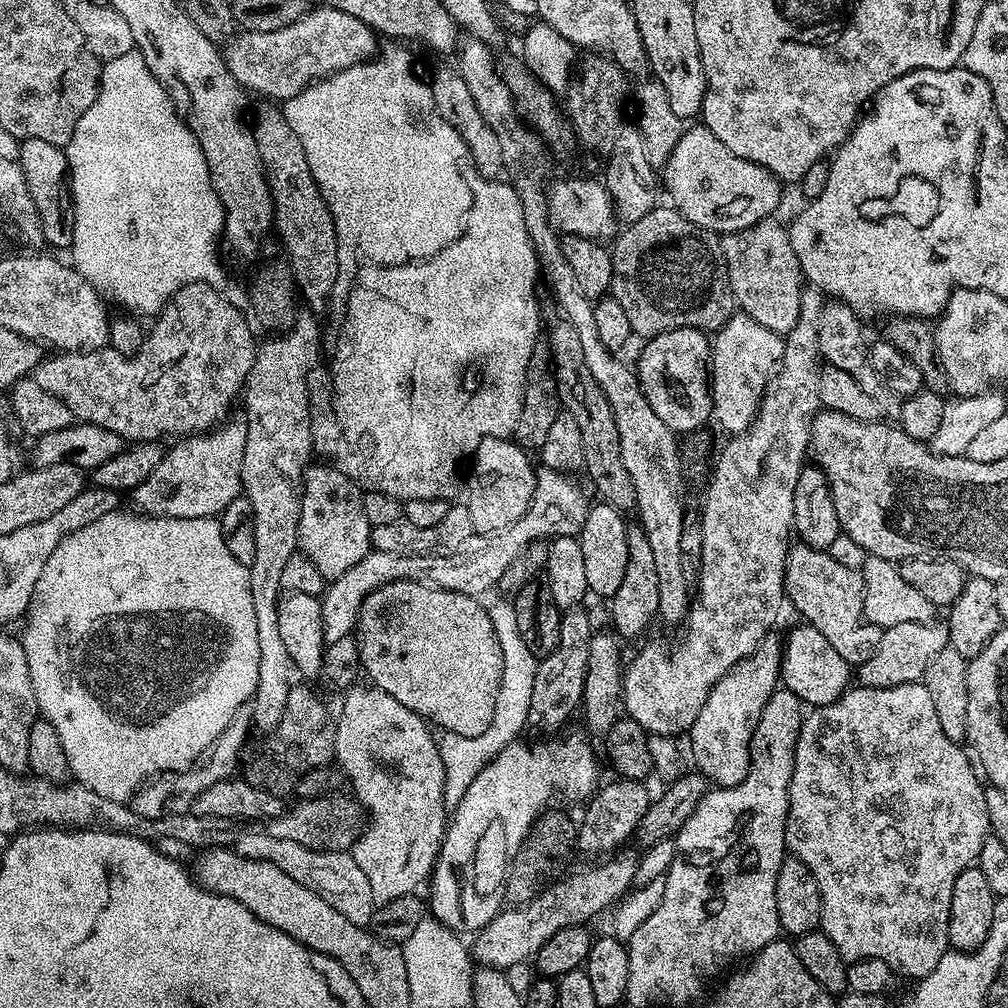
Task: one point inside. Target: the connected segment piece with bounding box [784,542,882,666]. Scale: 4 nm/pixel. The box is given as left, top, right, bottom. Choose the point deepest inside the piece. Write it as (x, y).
(830, 596)

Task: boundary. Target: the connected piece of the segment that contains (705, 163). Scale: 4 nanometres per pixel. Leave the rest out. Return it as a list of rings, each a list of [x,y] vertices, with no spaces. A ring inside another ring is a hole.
[[[703,126],[689,127],[685,131],[678,146],[663,165],[662,180],[663,183],[664,180],[668,183],[668,192],[673,200],[671,203],[676,211],[682,213],[690,222],[694,222],[694,226],[702,226],[706,231],[717,234],[746,230],[746,226],[754,226],[758,222],[769,219],[775,213],[772,211],[780,204],[781,181],[772,176],[770,170],[746,158],[738,158],[733,152],[726,150],[726,146],[722,146],[718,138],[714,138],[712,131]]]

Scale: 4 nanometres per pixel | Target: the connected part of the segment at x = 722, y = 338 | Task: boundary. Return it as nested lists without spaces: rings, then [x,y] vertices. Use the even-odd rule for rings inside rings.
[[[737,311],[735,316],[724,323],[724,327],[715,333],[711,341],[712,359],[710,361],[710,387],[712,390],[712,415],[715,423],[720,423],[728,431],[728,434],[746,432],[751,426],[757,414],[760,413],[760,403],[764,397],[764,391],[768,389],[768,383],[776,377],[776,370],[782,362],[784,353],[784,336],[774,330],[766,330],[754,318],[750,318],[745,312]]]

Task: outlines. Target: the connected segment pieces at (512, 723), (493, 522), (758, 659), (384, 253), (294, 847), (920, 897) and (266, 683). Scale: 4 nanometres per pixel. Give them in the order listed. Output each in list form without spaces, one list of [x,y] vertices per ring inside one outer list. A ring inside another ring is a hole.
[[[500,600],[496,605],[488,608],[490,618],[494,622],[494,634],[498,638],[498,646],[502,646],[502,682],[498,690],[498,698],[490,726],[486,731],[478,734],[478,738],[466,738],[462,734],[449,732],[439,737],[438,743],[442,762],[446,770],[444,783],[445,809],[454,810],[462,802],[466,790],[474,778],[495,758],[506,746],[517,743],[519,734],[528,724],[530,714],[530,698],[534,698],[534,678],[538,658],[526,650],[526,642],[522,642],[522,634],[518,630],[518,614],[515,603]]]
[[[502,436],[486,438],[476,447],[470,457],[472,473],[466,476],[466,503],[470,510],[470,522],[474,522],[475,535],[489,536],[492,532],[506,530],[514,526],[514,522],[518,522],[526,510],[530,510],[536,489],[537,469],[532,468],[528,456],[529,453],[515,439]]]
[[[769,634],[758,646],[758,650],[752,656],[748,656],[742,663],[732,668],[710,690],[710,698],[698,710],[698,718],[694,718],[690,729],[690,741],[692,744],[692,760],[695,767],[702,775],[716,786],[729,788],[738,786],[746,777],[752,766],[753,736],[759,719],[762,718],[764,707],[778,687],[778,681],[782,676],[782,640],[776,634]]]
[[[396,47],[400,48],[388,48],[384,53],[381,51],[375,58],[365,59],[325,80],[309,85],[301,93],[295,94],[282,104],[286,122],[290,122],[294,134],[298,134],[298,142],[302,142],[302,150],[306,150],[306,158],[310,162],[310,174],[314,174],[314,182],[318,182],[318,190],[322,190],[322,198],[326,198],[326,206],[336,226],[338,252],[344,252],[344,228],[348,228],[348,240],[352,240],[352,248],[364,248],[368,256],[389,261],[392,265],[427,260],[428,257],[438,255],[443,248],[453,244],[469,227],[473,203],[472,184],[460,169],[460,159],[465,159],[466,156],[464,139],[460,137],[454,126],[448,124],[434,111],[431,87],[425,81],[423,84],[416,77],[416,72],[412,69],[412,56],[404,49],[407,47]]]
[[[267,830],[244,832],[237,840],[235,837],[234,851],[242,854],[242,858],[270,861],[278,866],[278,870],[286,870],[286,874],[290,874],[294,882],[302,882],[302,886],[314,890],[314,894],[330,902],[330,906],[334,906],[338,914],[346,914],[350,922],[371,925],[372,913],[378,906],[374,902],[374,894],[370,894],[370,882],[366,879],[366,874],[362,874],[362,866],[354,862],[351,851],[320,852],[316,848],[307,848],[286,838],[274,838]]]
[[[917,682],[917,683],[915,683],[915,684],[899,684],[899,685],[898,685],[898,686],[894,686],[894,687],[893,687],[893,688],[866,688],[866,687],[863,687],[863,686],[857,686],[857,688],[856,688],[856,689],[854,689],[854,688],[855,688],[855,687],[853,687],[853,688],[852,688],[852,689],[851,689],[851,690],[848,690],[848,691],[845,691],[845,693],[844,693],[844,695],[843,695],[843,696],[841,696],[841,697],[840,697],[840,699],[839,699],[839,700],[836,700],[836,701],[835,701],[835,703],[833,703],[833,704],[827,704],[827,706],[825,706],[825,708],[816,708],[816,709],[815,709],[815,711],[813,711],[813,713],[814,713],[814,714],[813,714],[813,716],[812,716],[812,713],[811,713],[811,715],[809,715],[809,716],[808,716],[808,717],[807,717],[807,719],[805,719],[805,722],[804,722],[804,728],[803,728],[803,729],[802,729],[802,731],[800,731],[800,741],[799,741],[799,742],[798,742],[798,746],[797,746],[797,747],[796,747],[796,769],[795,769],[795,770],[794,770],[794,774],[793,774],[793,775],[792,775],[792,785],[791,785],[791,786],[790,786],[790,796],[789,796],[789,798],[788,798],[788,839],[787,839],[787,841],[786,841],[786,848],[787,848],[787,851],[788,851],[788,852],[789,852],[789,853],[791,853],[791,855],[792,855],[792,856],[793,856],[793,857],[795,857],[795,859],[797,859],[797,860],[800,860],[800,861],[802,861],[802,863],[804,863],[804,864],[805,864],[805,865],[806,865],[806,867],[807,867],[807,868],[808,868],[808,869],[809,869],[809,870],[810,870],[810,874],[814,874],[814,878],[815,878],[815,879],[816,879],[816,881],[817,881],[817,882],[818,882],[818,886],[819,886],[819,887],[820,887],[820,894],[821,894],[821,897],[822,897],[822,899],[823,899],[823,901],[824,901],[824,910],[823,910],[823,913],[822,913],[822,930],[823,930],[823,932],[824,932],[824,933],[826,933],[826,934],[827,934],[827,936],[828,936],[828,937],[829,937],[829,938],[830,938],[830,942],[831,942],[831,943],[832,943],[832,945],[833,945],[833,946],[834,946],[834,947],[836,947],[836,949],[838,949],[838,951],[840,951],[840,954],[841,954],[841,956],[843,956],[843,957],[844,957],[844,959],[845,959],[845,961],[848,961],[848,962],[855,962],[855,961],[857,961],[857,960],[869,960],[869,959],[870,959],[870,958],[878,958],[878,959],[879,959],[879,960],[881,960],[881,961],[882,961],[882,962],[886,962],[886,966],[890,966],[890,967],[891,967],[891,968],[892,968],[892,970],[893,970],[893,973],[895,973],[895,975],[896,975],[896,976],[897,976],[897,977],[900,977],[900,976],[916,976],[916,977],[915,977],[915,978],[923,978],[923,977],[925,977],[925,976],[928,976],[928,975],[929,975],[929,974],[930,974],[930,973],[932,973],[932,971],[933,971],[933,970],[934,970],[934,966],[938,966],[938,962],[939,962],[939,961],[940,961],[940,959],[941,959],[941,958],[942,958],[942,954],[943,954],[943,953],[944,953],[944,952],[947,952],[947,951],[949,951],[949,948],[950,948],[950,945],[949,945],[949,943],[948,943],[948,923],[949,923],[949,922],[950,922],[950,898],[954,898],[954,882],[958,882],[958,874],[962,874],[962,870],[966,870],[966,869],[967,869],[967,868],[970,868],[970,867],[973,867],[973,865],[975,865],[975,863],[976,863],[976,859],[977,859],[977,858],[978,858],[978,854],[979,854],[979,853],[980,853],[980,851],[981,851],[981,850],[982,850],[982,842],[986,842],[986,838],[987,838],[987,837],[988,837],[988,835],[989,835],[989,834],[990,834],[990,818],[989,818],[989,817],[988,817],[988,811],[987,811],[987,810],[986,810],[986,798],[985,798],[985,797],[984,797],[984,789],[985,789],[985,785],[984,785],[984,784],[983,784],[983,783],[982,783],[982,780],[981,780],[981,777],[980,777],[980,776],[979,776],[979,775],[978,775],[978,772],[977,772],[977,769],[976,769],[976,768],[975,768],[975,767],[974,767],[974,764],[973,764],[973,761],[972,761],[972,760],[971,760],[971,759],[970,759],[970,756],[969,756],[969,760],[970,760],[970,761],[968,761],[968,756],[967,756],[967,754],[966,754],[966,753],[964,753],[964,752],[963,752],[963,751],[964,751],[964,750],[965,750],[965,749],[964,749],[964,748],[963,748],[963,747],[961,747],[961,745],[958,745],[958,744],[955,744],[955,743],[954,743],[954,742],[950,742],[950,738],[946,738],[946,734],[945,734],[945,732],[944,732],[944,731],[942,731],[942,725],[940,725],[940,724],[939,724],[939,723],[938,723],[938,710],[934,710],[934,698],[930,698],[930,690],[929,690],[929,689],[928,689],[928,688],[927,688],[927,686],[926,686],[926,685],[924,685],[924,683],[923,683],[923,682]]]
[[[312,314],[297,315],[296,321],[286,332],[273,335],[259,345],[254,358],[254,366],[244,385],[242,404],[248,407],[248,437],[246,450],[242,454],[242,492],[254,506],[254,562],[250,565],[250,598],[254,598],[254,619],[258,625],[258,686],[253,694],[250,707],[252,723],[255,731],[267,734],[275,730],[288,701],[290,679],[290,661],[286,654],[286,645],[278,631],[278,606],[282,599],[282,569],[286,561],[298,551],[298,522],[302,514],[302,494],[304,493],[304,469],[309,467],[313,459],[312,451],[312,419],[308,409],[308,391],[306,390],[306,374],[321,363],[322,325]]]

